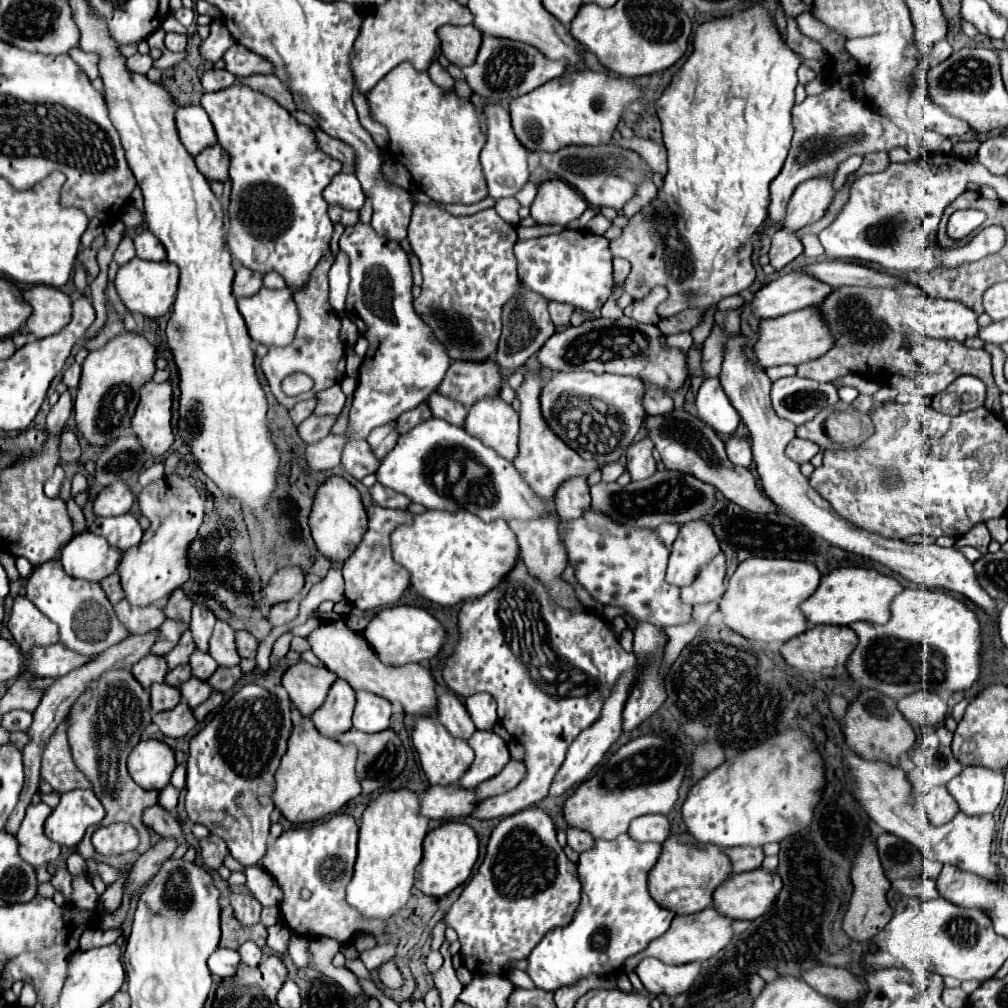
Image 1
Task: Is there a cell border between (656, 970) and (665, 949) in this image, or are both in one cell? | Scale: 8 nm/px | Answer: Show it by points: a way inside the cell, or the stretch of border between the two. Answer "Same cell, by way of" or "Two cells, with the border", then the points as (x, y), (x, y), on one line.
Two cells, with the border (635, 970), (642, 959), (651, 956), (660, 958), (662, 961), (672, 965), (686, 964), (694, 961), (702, 962)

